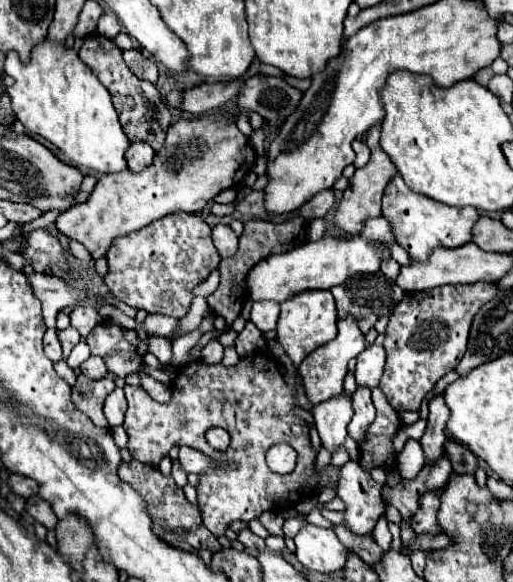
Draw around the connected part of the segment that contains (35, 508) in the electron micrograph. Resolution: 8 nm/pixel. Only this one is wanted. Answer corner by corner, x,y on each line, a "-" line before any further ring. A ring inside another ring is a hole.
38,497
38,501
36,501
36,499
28,499
26,511
28,511
36,521
40,521
46,529
54,529
54,527
58,525
58,517
54,515
52,505
46,503
46,501
40,499
40,497

